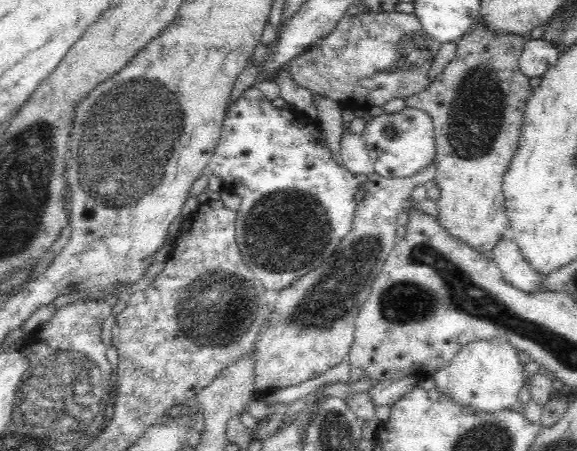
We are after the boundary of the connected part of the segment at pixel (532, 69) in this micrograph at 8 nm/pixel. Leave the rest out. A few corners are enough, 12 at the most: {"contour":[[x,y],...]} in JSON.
{"contour":[[543,38],[529,39],[518,59],[527,77],[540,77],[560,54]]}

